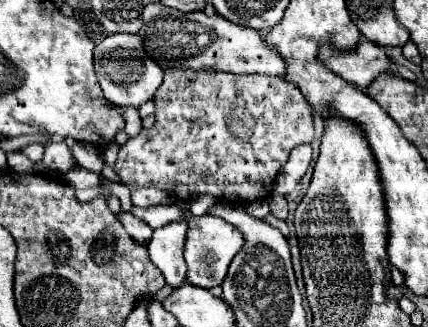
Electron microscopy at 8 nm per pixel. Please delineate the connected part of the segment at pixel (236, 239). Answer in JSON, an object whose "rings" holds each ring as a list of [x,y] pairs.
{"rings":[[[202,215],[202,217],[190,217],[188,221],[188,237],[184,245],[184,259],[188,265],[188,283],[212,289],[216,285],[222,285],[228,265],[234,259],[234,255],[244,247],[244,235],[240,229],[230,225],[228,221],[212,215]]]}

